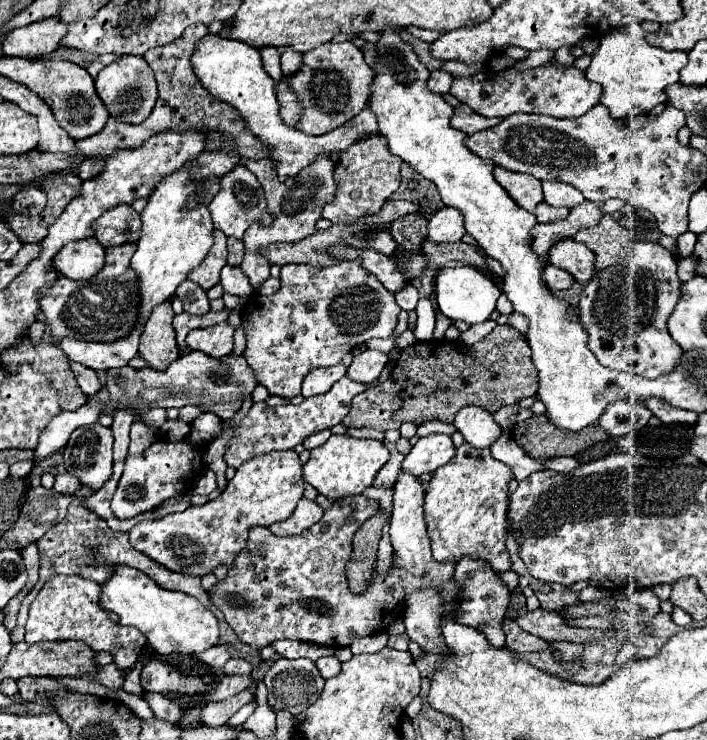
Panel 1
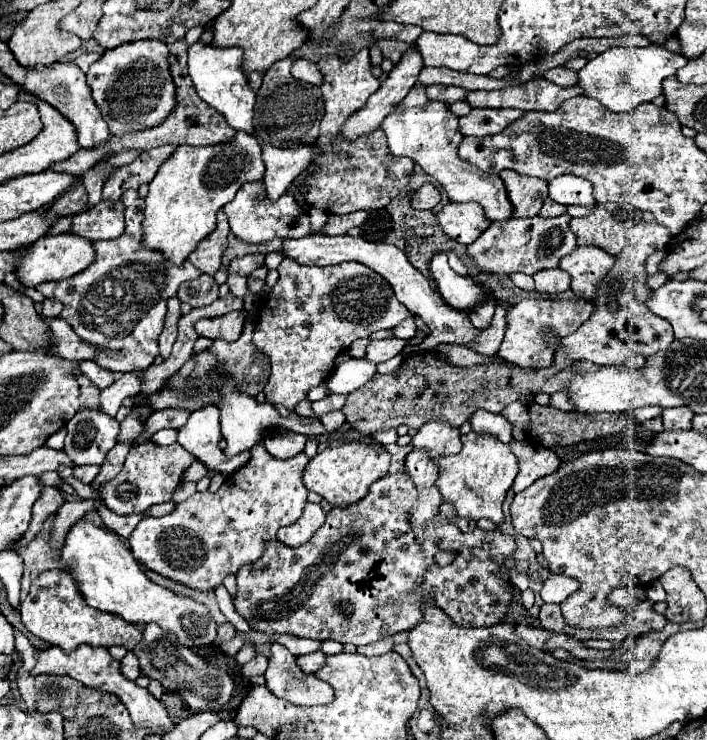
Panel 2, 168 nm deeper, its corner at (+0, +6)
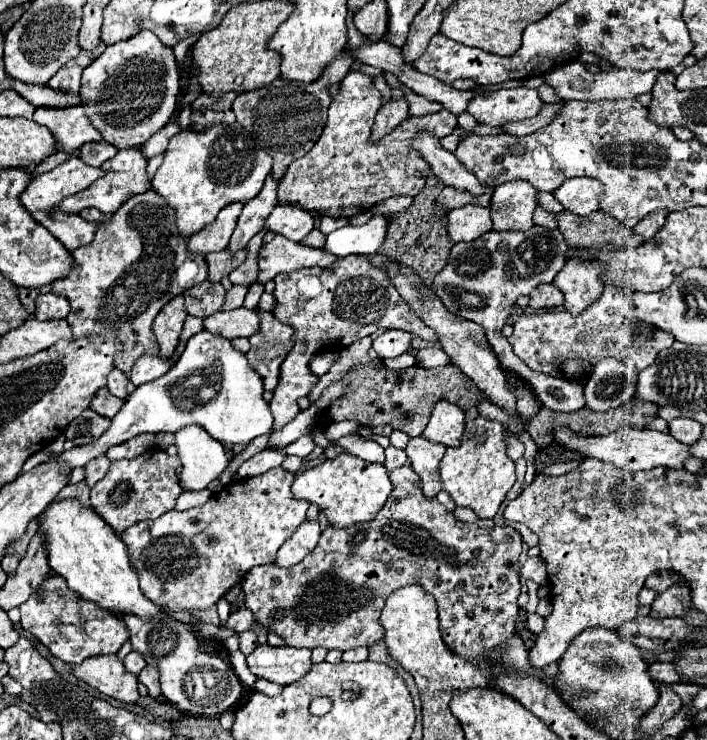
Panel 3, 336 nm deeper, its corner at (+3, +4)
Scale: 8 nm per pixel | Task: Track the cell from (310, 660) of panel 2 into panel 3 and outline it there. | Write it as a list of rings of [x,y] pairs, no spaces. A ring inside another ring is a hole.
[[[259,644],[247,656],[247,666],[257,678],[265,678],[279,686],[287,686],[303,678],[311,670],[313,662],[311,650],[291,646],[273,648],[269,644]]]

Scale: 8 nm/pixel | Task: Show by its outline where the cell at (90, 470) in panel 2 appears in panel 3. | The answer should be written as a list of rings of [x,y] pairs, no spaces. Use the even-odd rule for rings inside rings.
[[[105,454],[99,456],[99,458],[93,458],[93,460],[85,466],[85,480],[87,480],[87,484],[89,484],[89,486],[97,484],[97,482],[107,474],[109,464],[111,464],[111,460],[109,460]]]

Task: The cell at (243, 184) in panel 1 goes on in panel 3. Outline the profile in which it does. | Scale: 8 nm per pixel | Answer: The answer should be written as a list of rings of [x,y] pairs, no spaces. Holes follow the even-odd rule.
[[[277,204],[267,218],[265,228],[275,230],[293,242],[301,242],[313,230],[313,224],[313,216],[307,210],[301,210],[293,204]]]

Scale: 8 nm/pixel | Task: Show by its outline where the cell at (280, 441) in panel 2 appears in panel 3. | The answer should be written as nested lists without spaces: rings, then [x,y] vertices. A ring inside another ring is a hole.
[[[263,450],[263,452],[255,454],[253,458],[249,458],[247,462],[243,462],[239,468],[239,474],[241,474],[241,478],[253,478],[253,476],[269,472],[271,468],[281,466],[283,460],[285,460],[283,450]]]

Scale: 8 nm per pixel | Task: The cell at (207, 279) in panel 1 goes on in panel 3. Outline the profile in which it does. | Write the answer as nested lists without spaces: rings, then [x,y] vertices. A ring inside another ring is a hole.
[[[229,204],[225,206],[213,224],[209,228],[203,228],[201,232],[195,232],[193,238],[189,238],[189,252],[193,254],[211,254],[211,252],[221,252],[227,248],[227,242],[235,230],[237,218],[241,214],[243,204]]]

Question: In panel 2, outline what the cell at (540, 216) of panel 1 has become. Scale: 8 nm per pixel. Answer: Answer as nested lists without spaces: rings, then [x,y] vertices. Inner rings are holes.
[[[546,198],[542,204],[542,210],[540,210],[540,216],[542,218],[554,218],[554,216],[560,216],[564,212],[566,212],[566,206],[560,206],[560,204],[552,202],[550,198]]]

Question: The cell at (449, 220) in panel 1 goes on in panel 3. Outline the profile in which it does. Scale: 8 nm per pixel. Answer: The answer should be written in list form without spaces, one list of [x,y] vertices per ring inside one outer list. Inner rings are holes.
[[[463,206],[457,210],[451,210],[447,214],[447,232],[453,242],[471,242],[473,238],[479,238],[481,234],[491,230],[491,216],[489,208],[485,206]]]

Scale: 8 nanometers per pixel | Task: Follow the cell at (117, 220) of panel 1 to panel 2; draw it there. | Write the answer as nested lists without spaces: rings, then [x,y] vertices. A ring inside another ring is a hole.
[[[100,202],[94,208],[80,212],[72,220],[72,232],[92,242],[118,238],[124,232],[122,202]]]

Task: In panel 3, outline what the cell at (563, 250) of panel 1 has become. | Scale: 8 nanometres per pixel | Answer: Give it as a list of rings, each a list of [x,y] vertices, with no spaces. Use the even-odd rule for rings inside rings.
[[[571,258],[565,262],[563,270],[555,276],[553,284],[563,292],[563,306],[567,308],[567,312],[577,316],[603,294],[603,282],[599,278],[603,272],[605,266],[599,260]]]

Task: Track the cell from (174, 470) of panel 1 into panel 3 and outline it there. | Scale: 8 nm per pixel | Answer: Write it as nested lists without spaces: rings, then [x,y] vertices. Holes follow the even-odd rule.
[[[149,448],[149,452],[131,460],[115,460],[107,476],[91,488],[91,508],[103,516],[117,534],[141,520],[155,520],[173,510],[175,500],[183,492],[177,476],[179,464],[179,456],[169,456],[159,448]]]

